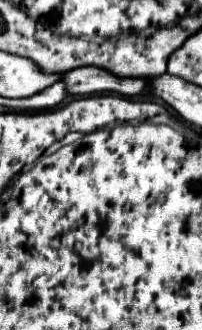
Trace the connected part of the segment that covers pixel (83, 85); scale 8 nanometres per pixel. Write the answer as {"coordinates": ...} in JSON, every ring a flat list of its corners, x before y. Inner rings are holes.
{"coordinates":[[80,67,62,75,68,95,94,95,94,93,118,93,118,95,142,95,146,89,144,79,122,79,100,67]]}

